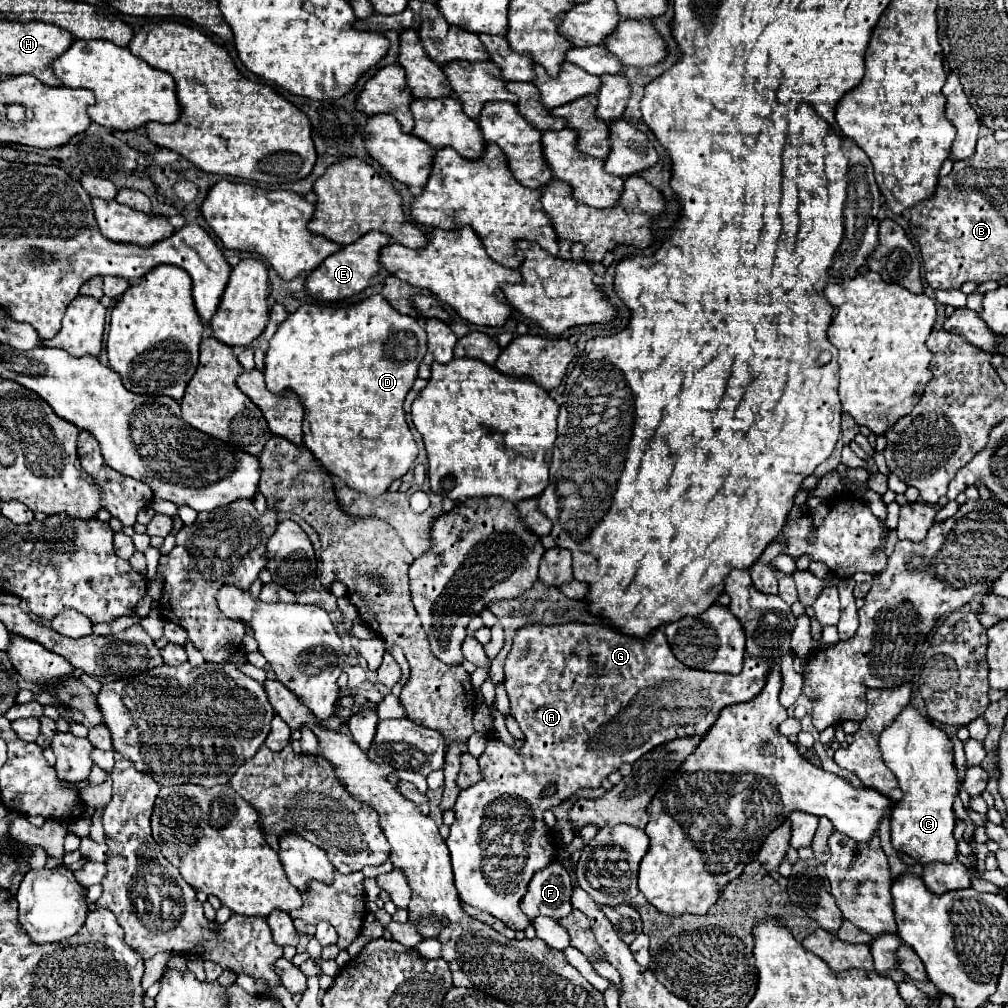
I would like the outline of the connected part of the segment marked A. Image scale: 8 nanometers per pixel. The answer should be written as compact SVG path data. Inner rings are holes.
M529 623L515 631L513 647L505 659L505 689L511 701L511 715L525 733L524 745L517 751L498 738L488 738L487 747L479 757L483 779L463 789L453 807L455 823L451 825L445 843L451 851L459 897L463 903L491 913L513 931L525 931L531 923L519 909L519 901L525 895L533 873L555 861L557 847L551 845L553 833L543 821L543 811L559 805L581 787L601 787L601 781L617 771L621 763L635 763L659 743L675 737L707 733L719 717L721 707L749 701L763 689L771 665L767 659L747 655L743 669L737 675L689 669L675 659L663 631L655 629L653 637L649 637L649 681L643 681L641 677L605 677L599 663L593 661L593 655L589 653L591 643L587 631L589 625L585 623ZM547 783L557 785L557 791L551 797L541 795L541 789Z

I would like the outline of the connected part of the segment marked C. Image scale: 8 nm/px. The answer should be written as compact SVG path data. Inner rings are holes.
M907 705L893 723L881 733L879 747L885 765L893 771L903 789L903 799L891 813L891 843L897 851L911 855L927 865L933 861L951 863L957 859L957 841L953 837L955 813L953 801L959 795L959 775L953 759L953 743L945 731L935 727L917 707Z

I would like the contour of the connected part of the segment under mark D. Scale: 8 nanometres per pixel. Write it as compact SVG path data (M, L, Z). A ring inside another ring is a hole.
M373 295L365 301L359 301L359 303L353 303L353 305L345 305L345 307L331 307L331 305L301 305L295 313L291 313L277 329L277 333L271 337L269 341L269 349L267 349L267 357L265 357L265 369L263 369L263 375L265 375L265 383L269 387L269 391L273 393L281 393L283 389L291 389L299 395L301 403L303 403L303 409L305 409L305 419L303 419L303 441L307 445L307 449L321 461L321 465L337 475L339 479L343 479L351 489L359 491L359 493L365 493L369 497L379 497L381 493L385 493L389 489L389 485L403 477L415 457L417 457L417 443L413 439L413 433L405 421L405 411L403 411L403 401L405 401L405 395L409 393L415 377L417 377L417 367L419 367L419 361L425 357L425 351L427 351L427 335L425 335L425 329L417 323L415 317L409 317L409 315L401 315L397 309L393 309L381 295Z

